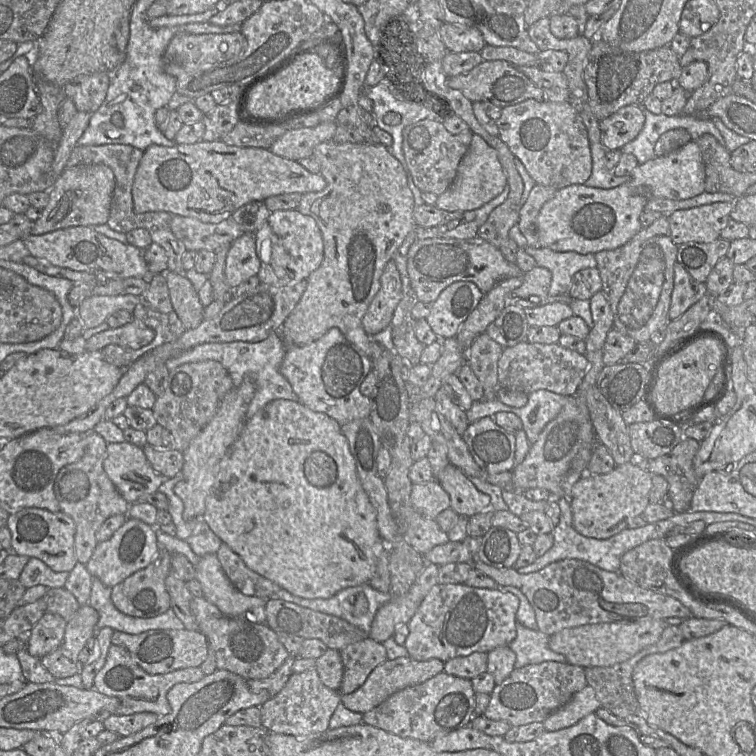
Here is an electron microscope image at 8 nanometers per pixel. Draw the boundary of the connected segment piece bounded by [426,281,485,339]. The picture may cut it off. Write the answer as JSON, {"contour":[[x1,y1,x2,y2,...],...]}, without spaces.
{"contour":[[457,281,447,286,432,303,426,318,438,339,455,337,484,294,470,281]]}

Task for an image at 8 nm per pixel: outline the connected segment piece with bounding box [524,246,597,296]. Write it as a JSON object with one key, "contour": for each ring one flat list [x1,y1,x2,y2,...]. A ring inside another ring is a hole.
{"contour":[[524,248,527,254,533,257,536,266,548,269,551,274,549,296,569,294,572,277,581,269,595,268,597,262,594,254,580,254,574,251,557,252,549,248]]}

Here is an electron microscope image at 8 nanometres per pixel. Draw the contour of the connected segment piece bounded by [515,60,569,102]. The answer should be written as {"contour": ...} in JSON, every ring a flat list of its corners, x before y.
{"contour":[[541,60,539,66,515,66,536,86,543,90,546,99,553,102,568,101,569,90,563,72,550,69,548,63]]}

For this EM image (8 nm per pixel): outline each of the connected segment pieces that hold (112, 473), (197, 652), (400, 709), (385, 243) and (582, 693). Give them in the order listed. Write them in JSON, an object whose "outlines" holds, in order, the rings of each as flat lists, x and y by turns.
{"outlines":[[[126,441,107,444,103,467,117,491,129,504,143,495,158,491,159,486,168,479,152,468,143,448]],[[114,630,112,645,125,648,133,661,150,675,166,674,175,670,200,667,207,658,208,641,200,631,149,630,140,634,127,634]],[[442,671,427,681,400,690,363,714,364,724,384,731,430,743,437,736,470,726,474,717,475,692,471,680]],[[329,140,318,144,314,148,312,156,316,158,320,166,320,174,326,181,326,187,320,192,309,192,303,194,296,210,303,215,311,216,313,219,315,219,323,238,324,256,320,266,307,278,307,287,304,293,302,294,293,311,285,319,279,333,285,342,286,348,286,346,308,345,321,338,329,329,338,328,347,341,355,345,367,356,373,359,373,357,379,356,383,348,365,333,362,326,362,318,380,288,380,278,386,263,392,259,393,254,401,246,408,233,416,228,413,218,413,211,415,208,414,197,408,186,408,181,402,165,391,154,389,148,380,143,336,143,333,140]],[[587,685,542,723,546,731,558,731,576,724,588,714,594,713,600,706,595,690]]]}

